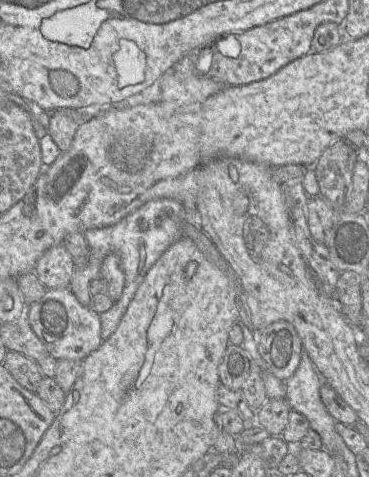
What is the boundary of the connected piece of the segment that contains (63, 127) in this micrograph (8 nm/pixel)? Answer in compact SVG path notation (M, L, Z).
M91 106L81 109L55 110L51 112L47 133L61 152L66 151L70 148L79 125L92 118L81 115L77 110L87 110L84 112L87 116L95 116L101 108L103 107Z

